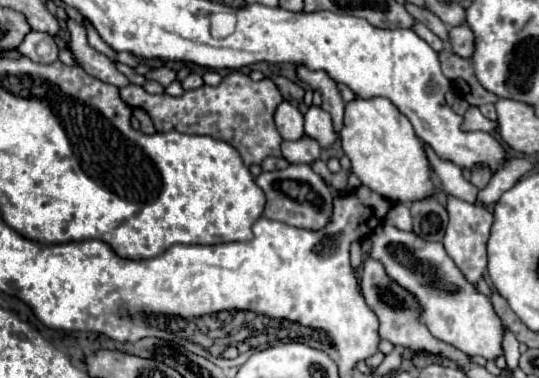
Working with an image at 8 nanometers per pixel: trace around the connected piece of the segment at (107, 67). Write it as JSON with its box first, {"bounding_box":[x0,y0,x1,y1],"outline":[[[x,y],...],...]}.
{"bounding_box":[70,25,130,87],"outline":[[[76,25],[70,33],[70,53],[72,59],[76,61],[78,67],[82,67],[88,75],[104,81],[104,83],[112,83],[116,87],[126,87],[130,85],[128,77],[124,77],[118,69],[116,69],[116,61],[98,53],[96,49],[92,49],[88,45],[86,39],[86,29],[82,25]]]}

